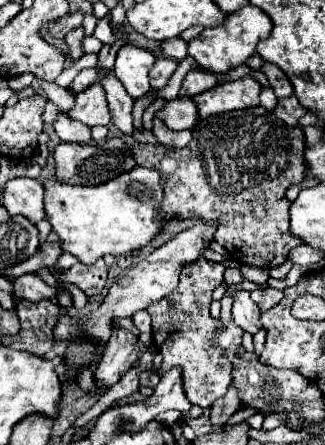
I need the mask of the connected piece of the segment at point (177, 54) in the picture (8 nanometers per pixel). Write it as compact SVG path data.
M177 36L177 40L165 40L163 42L163 54L165 54L165 58L171 58L179 64L187 56L187 42L179 36Z

